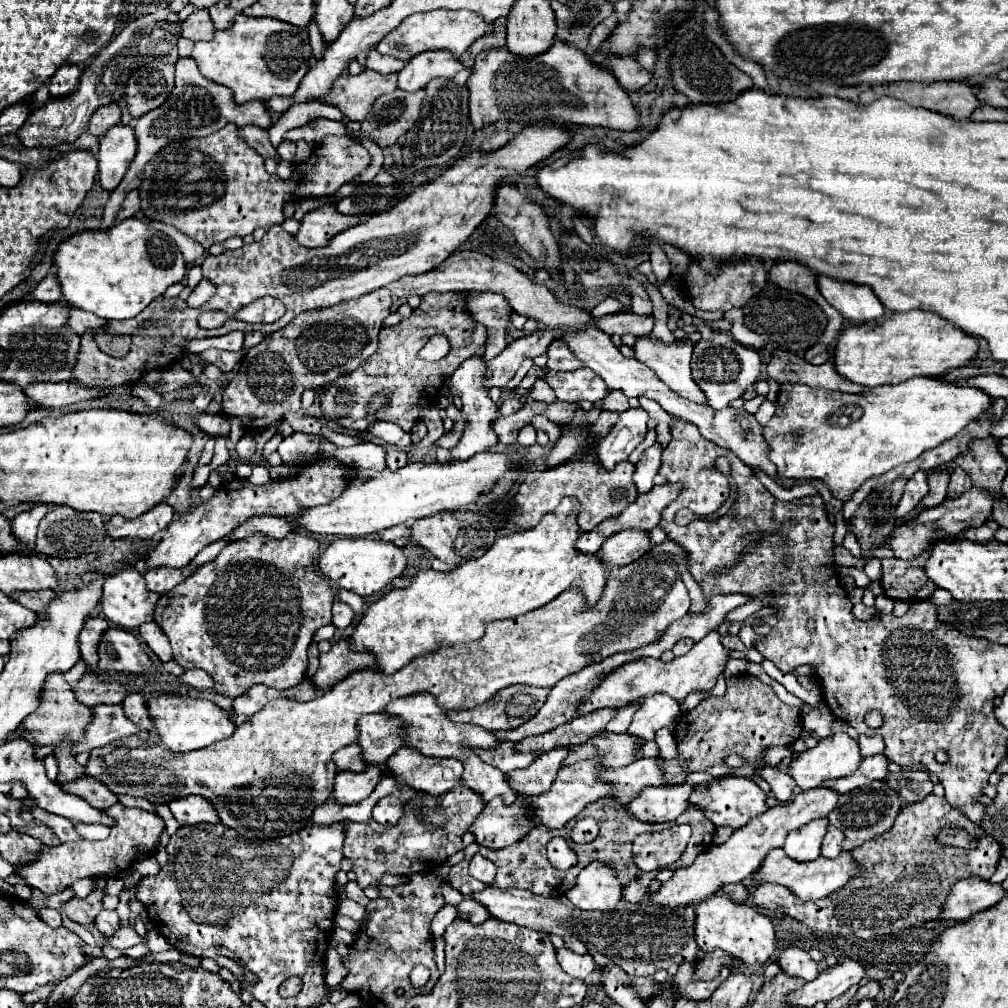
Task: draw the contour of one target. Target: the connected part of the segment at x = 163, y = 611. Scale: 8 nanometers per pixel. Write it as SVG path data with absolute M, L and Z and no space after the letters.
M292 530L286 540L254 534L228 544L214 560L196 568L182 584L160 596L154 620L172 644L174 660L190 668L202 668L216 680L216 692L236 698L254 684L286 690L302 682L308 666L308 646L320 626L332 622L336 592L316 568L320 540L304 530Z

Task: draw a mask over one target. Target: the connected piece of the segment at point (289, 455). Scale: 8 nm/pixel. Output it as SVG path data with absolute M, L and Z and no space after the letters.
M294 432L290 436L286 436L280 446L278 446L278 454L282 456L284 464L302 464L306 460L312 460L316 452L320 452L322 448L318 446L318 438L302 434L302 432Z

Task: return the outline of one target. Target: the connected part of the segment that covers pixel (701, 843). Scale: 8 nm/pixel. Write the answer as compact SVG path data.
M690 806L686 812L684 812L684 822L692 826L692 854L684 854L682 856L682 864L688 866L692 864L692 860L704 852L710 844L712 844L712 836L714 836L714 824L708 822L706 814L702 812L702 808L696 808L696 806Z

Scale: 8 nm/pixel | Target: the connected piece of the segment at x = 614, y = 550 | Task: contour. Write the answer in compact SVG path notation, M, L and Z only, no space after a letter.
M622 530L618 534L612 534L602 548L598 550L598 556L610 564L610 566L626 566L634 560L638 560L646 550L650 550L650 534L644 530Z

